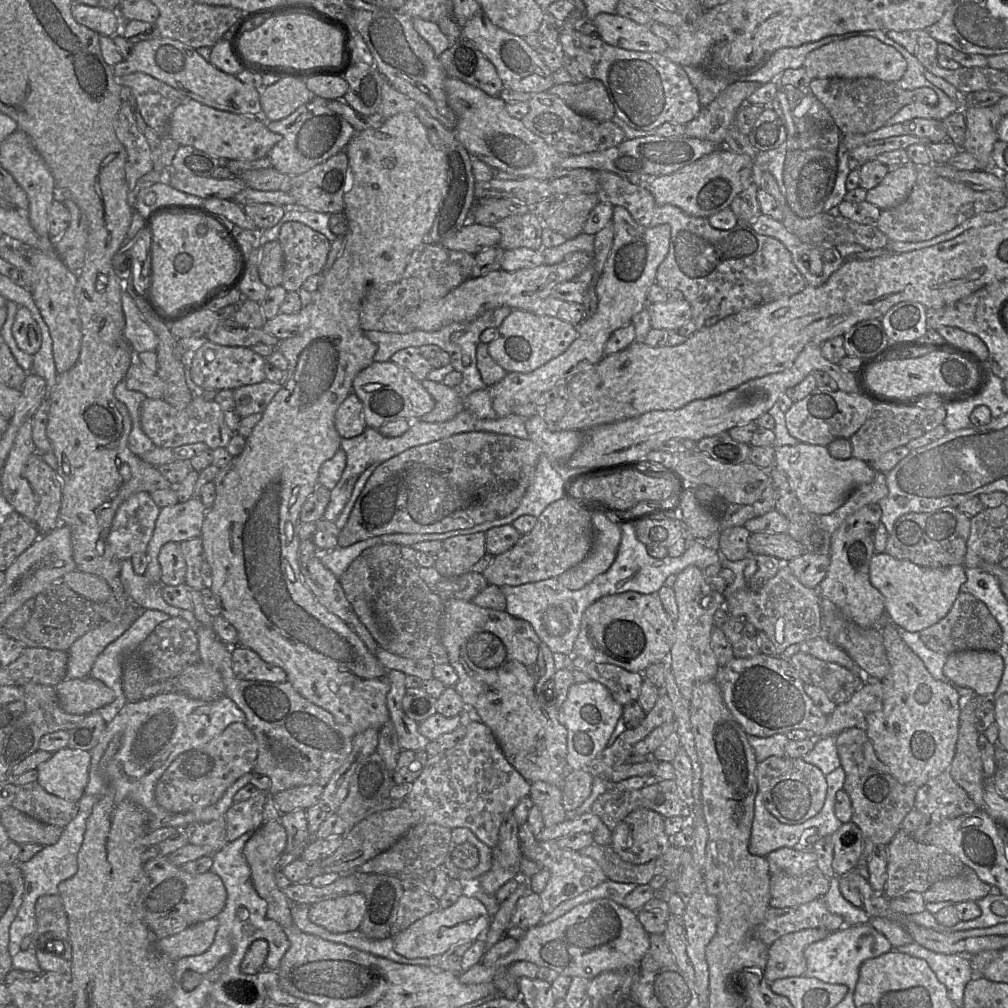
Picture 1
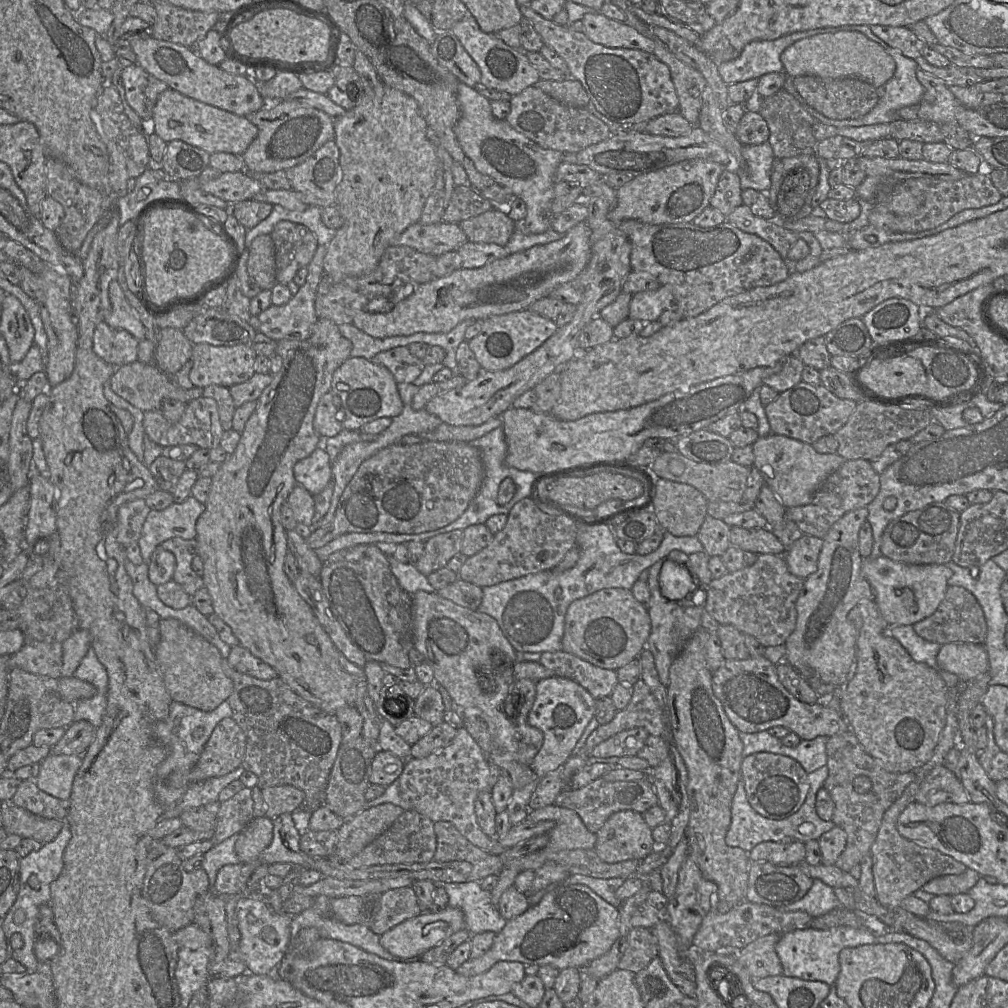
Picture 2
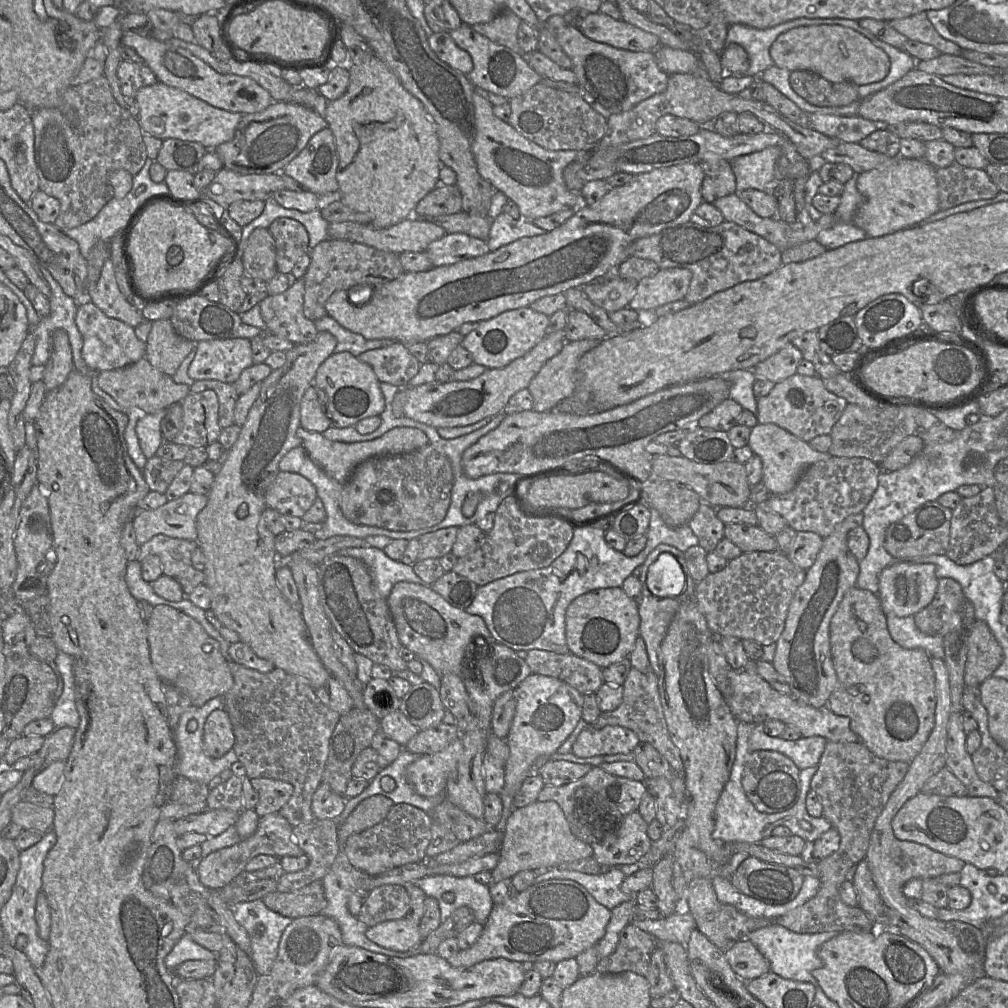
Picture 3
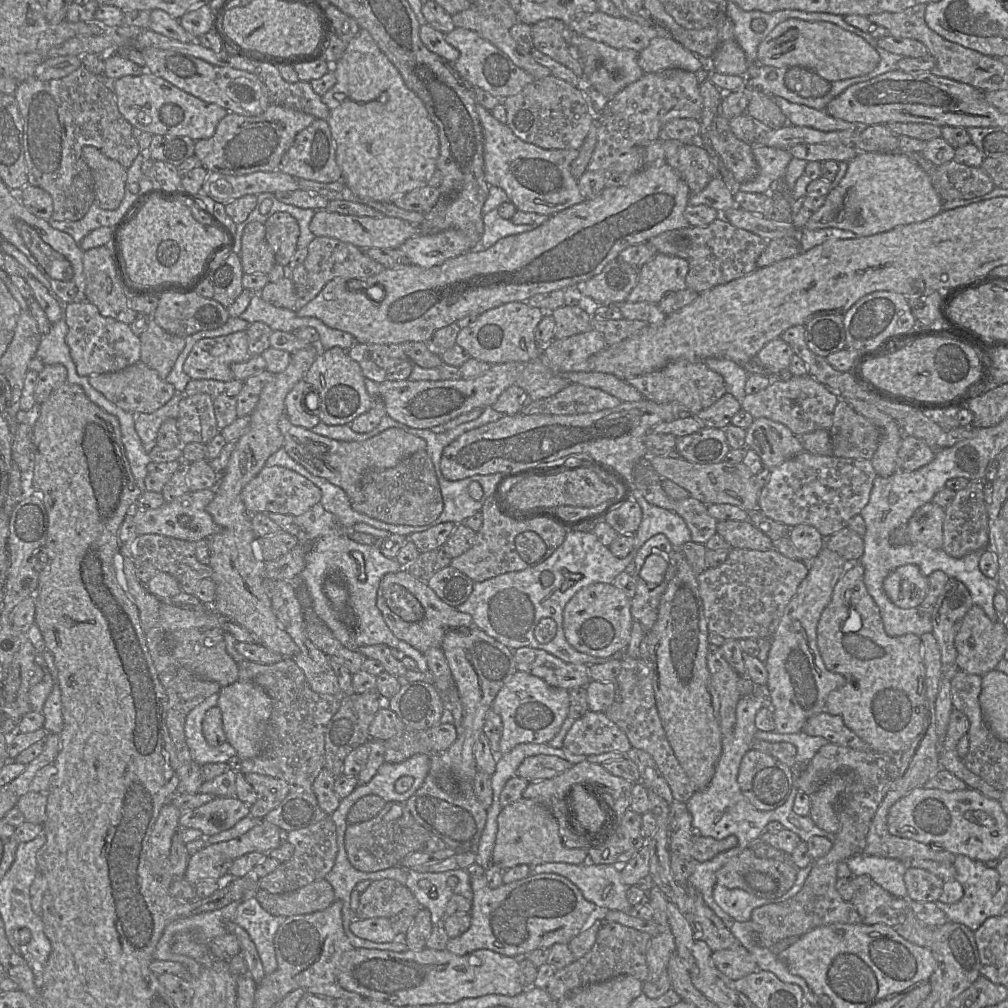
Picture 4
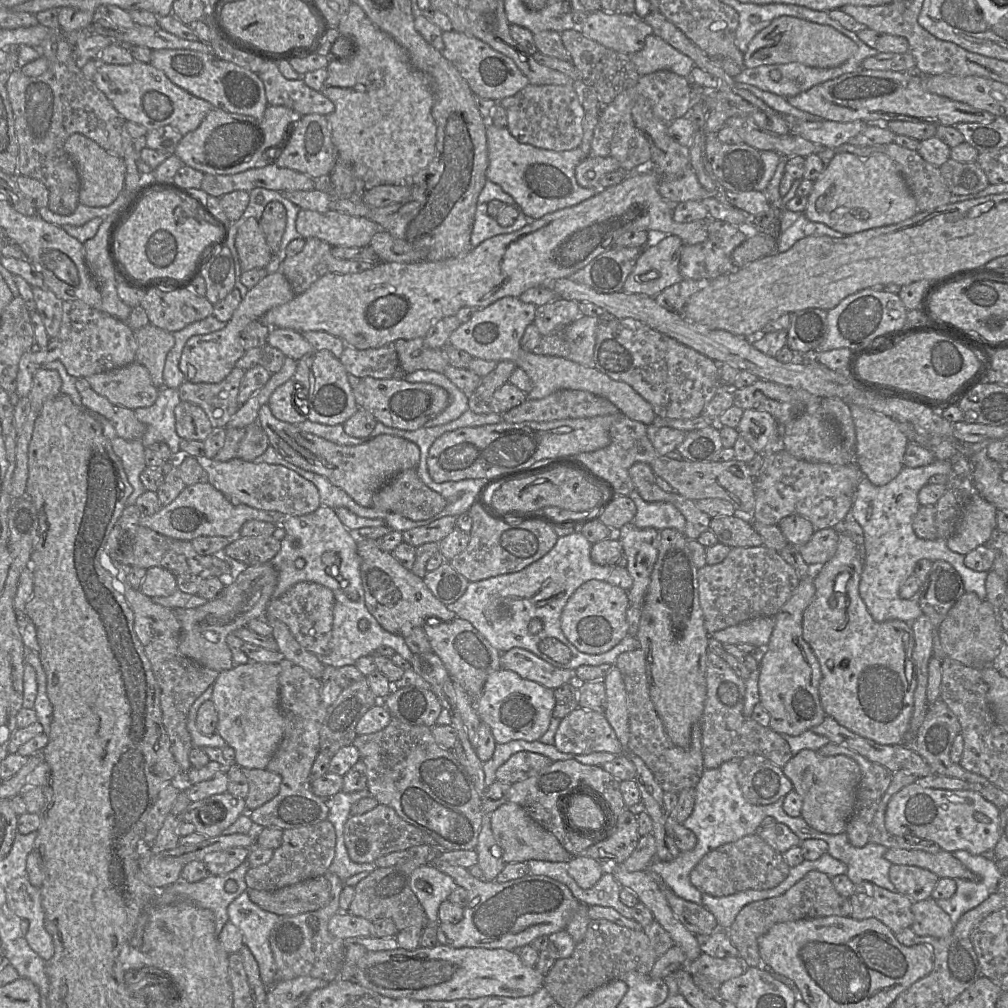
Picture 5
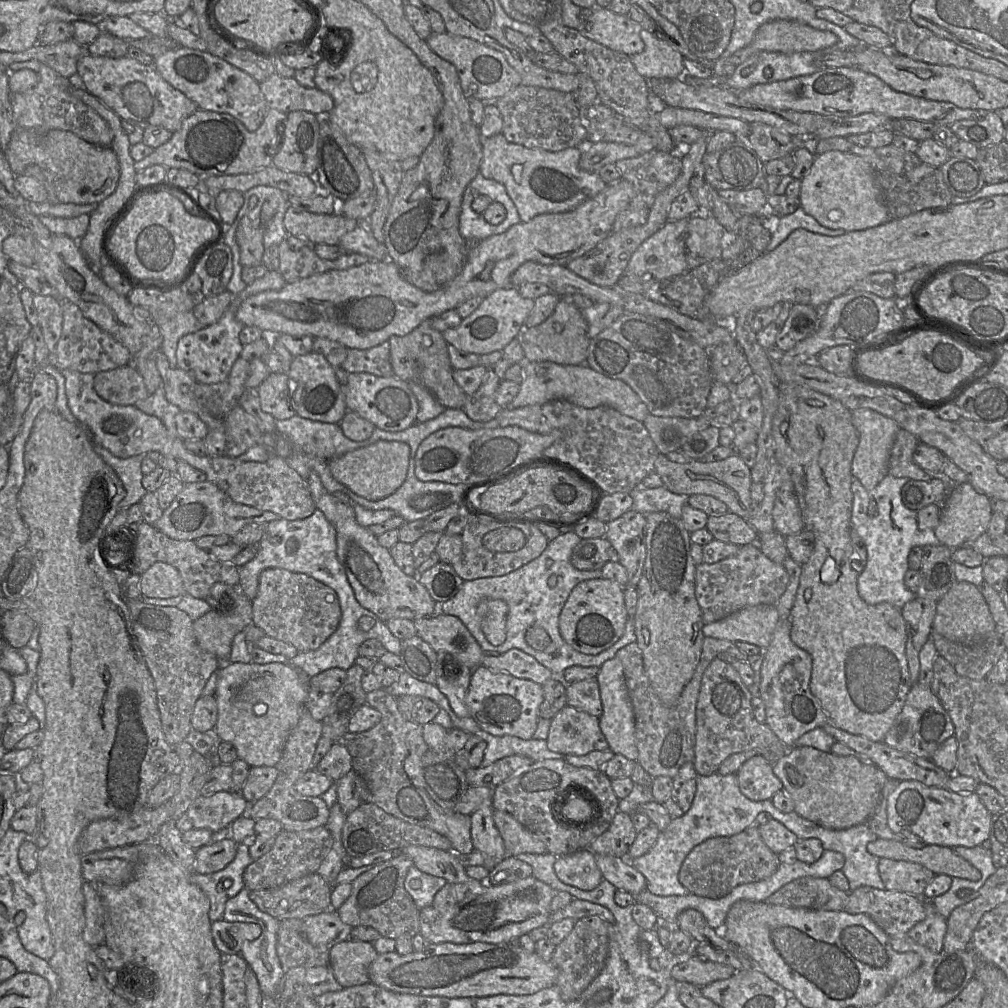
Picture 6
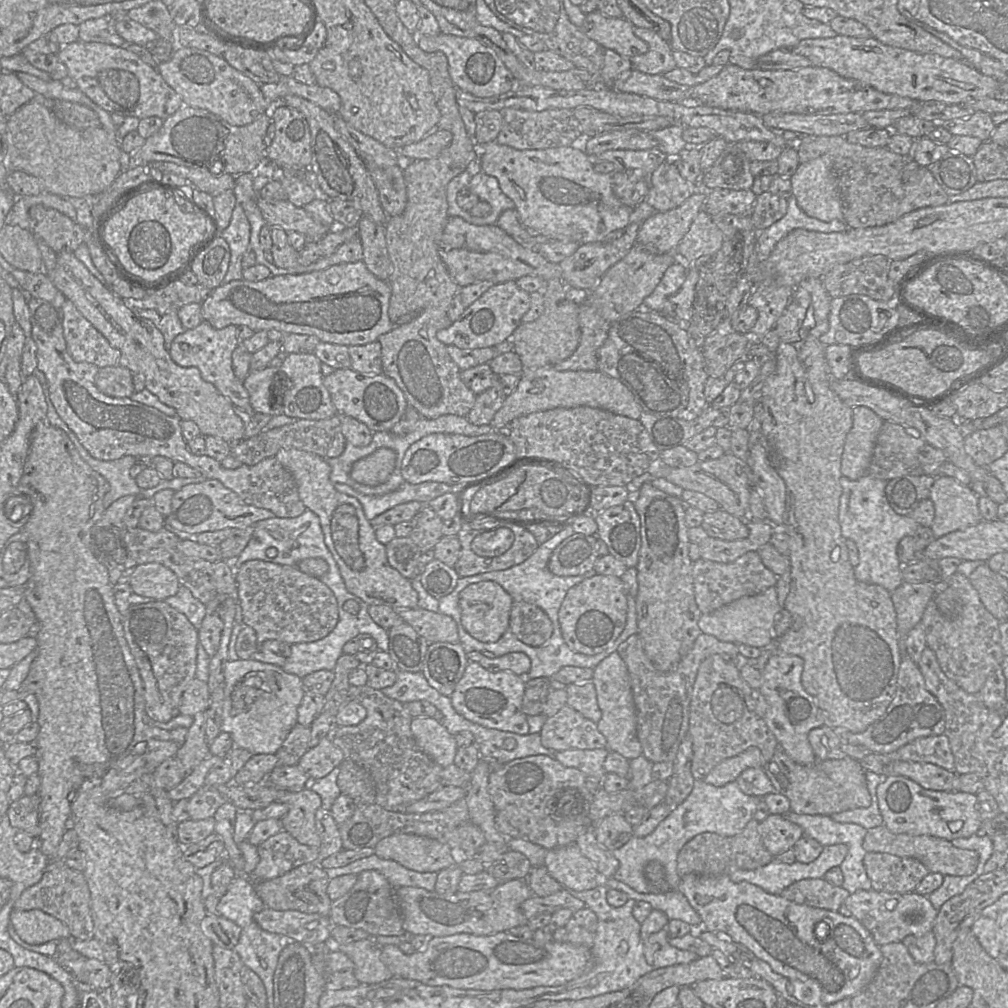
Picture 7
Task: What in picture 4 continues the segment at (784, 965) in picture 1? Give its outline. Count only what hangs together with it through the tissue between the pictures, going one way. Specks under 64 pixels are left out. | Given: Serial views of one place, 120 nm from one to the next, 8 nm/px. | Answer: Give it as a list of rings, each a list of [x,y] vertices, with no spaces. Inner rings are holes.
[[[740,943],[712,953],[715,966],[732,980],[757,971],[758,965],[751,953]]]

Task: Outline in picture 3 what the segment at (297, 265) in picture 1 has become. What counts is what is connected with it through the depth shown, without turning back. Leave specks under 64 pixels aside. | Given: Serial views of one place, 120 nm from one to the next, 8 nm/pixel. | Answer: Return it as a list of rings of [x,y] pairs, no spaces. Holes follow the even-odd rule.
[[[287,217],[275,219],[268,229],[275,241],[277,271],[289,275],[295,263],[310,251],[308,232],[302,223]]]

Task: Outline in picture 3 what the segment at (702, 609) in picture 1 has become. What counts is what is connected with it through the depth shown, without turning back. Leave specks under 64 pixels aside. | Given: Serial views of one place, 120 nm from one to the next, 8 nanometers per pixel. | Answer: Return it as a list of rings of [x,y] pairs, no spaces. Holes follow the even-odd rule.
[[[659,544],[656,546],[647,556],[644,563],[641,565],[642,572],[639,575],[639,580],[641,582],[642,586],[642,600],[640,603],[638,603],[638,612],[640,616],[640,635],[642,636],[647,650],[647,655],[650,663],[651,670],[655,672],[658,676],[659,672],[659,666],[658,666],[658,650],[659,647],[667,633],[668,627],[676,614],[679,607],[686,601],[694,600],[695,598],[695,591],[696,591],[696,584],[698,583],[695,581],[688,569],[687,562],[685,560],[684,553],[677,549],[674,546],[668,545],[668,544]],[[661,553],[671,553],[680,563],[685,577],[686,577],[686,583],[683,592],[679,596],[674,597],[657,597],[655,596],[648,588],[646,583],[646,576],[647,576],[647,570],[651,564],[653,564],[658,556]]]

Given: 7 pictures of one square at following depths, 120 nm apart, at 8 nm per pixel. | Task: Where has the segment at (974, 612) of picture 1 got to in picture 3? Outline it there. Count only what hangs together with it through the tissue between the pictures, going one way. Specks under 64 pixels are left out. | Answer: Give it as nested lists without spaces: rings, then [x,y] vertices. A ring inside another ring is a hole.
[[[952,578],[938,579],[933,600],[914,615],[917,628],[927,635],[945,635],[962,623],[962,604],[966,600],[960,584]]]

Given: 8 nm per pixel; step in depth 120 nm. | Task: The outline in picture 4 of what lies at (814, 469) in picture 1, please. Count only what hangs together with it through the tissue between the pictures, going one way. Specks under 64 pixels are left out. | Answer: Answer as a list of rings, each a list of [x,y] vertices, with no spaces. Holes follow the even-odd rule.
[[[764,417],[755,418],[746,430],[745,445],[760,457],[763,467],[770,470],[804,451],[799,438],[788,427]]]

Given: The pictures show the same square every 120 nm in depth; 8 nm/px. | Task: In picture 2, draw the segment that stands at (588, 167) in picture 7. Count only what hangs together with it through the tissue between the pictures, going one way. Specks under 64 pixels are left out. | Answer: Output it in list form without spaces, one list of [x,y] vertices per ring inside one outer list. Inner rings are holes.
[[[460,81],[458,102],[460,118],[454,126],[454,133],[464,153],[479,172],[510,189],[526,204],[527,213],[522,221],[517,221],[518,229],[524,234],[541,234],[552,229],[555,216],[551,213],[550,206],[554,197],[554,174],[563,162],[565,153],[542,148],[516,131],[505,119],[497,119],[492,113],[491,101],[477,88]]]

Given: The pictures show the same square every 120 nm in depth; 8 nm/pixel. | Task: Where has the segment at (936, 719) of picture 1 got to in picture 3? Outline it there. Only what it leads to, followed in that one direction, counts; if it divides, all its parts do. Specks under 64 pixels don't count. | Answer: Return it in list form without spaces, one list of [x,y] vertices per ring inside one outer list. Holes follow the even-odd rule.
[[[851,587],[830,622],[831,657],[838,678],[827,706],[850,719],[851,730],[876,756],[910,763],[921,751],[933,726],[935,675],[928,653],[897,644],[887,629],[878,595]]]

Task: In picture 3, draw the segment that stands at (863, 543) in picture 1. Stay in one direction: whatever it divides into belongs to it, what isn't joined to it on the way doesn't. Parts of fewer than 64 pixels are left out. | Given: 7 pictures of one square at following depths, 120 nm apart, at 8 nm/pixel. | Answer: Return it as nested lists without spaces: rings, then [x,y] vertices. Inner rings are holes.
[[[862,513],[851,514],[840,522],[829,536],[824,538],[815,562],[806,571],[804,582],[798,587],[790,602],[784,630],[775,643],[776,651],[771,663],[790,685],[790,695],[796,700],[815,708],[826,705],[830,695],[837,687],[838,678],[830,649],[830,622],[846,591],[856,586],[859,575],[859,561],[847,547],[847,534],[851,529],[862,526],[862,523]]]

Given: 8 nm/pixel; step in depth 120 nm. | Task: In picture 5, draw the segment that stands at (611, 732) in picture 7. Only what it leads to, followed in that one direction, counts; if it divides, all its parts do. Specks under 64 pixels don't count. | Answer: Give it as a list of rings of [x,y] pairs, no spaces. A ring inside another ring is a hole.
[[[613,665],[603,680],[606,689],[606,709],[603,713],[616,733],[622,747],[628,750],[629,719],[627,693],[621,672]]]

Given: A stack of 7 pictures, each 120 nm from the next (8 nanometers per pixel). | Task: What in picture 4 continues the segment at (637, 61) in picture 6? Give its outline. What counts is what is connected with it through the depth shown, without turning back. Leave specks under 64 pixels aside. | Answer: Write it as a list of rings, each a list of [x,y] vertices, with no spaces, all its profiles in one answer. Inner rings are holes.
[[[660,28],[659,35],[639,52],[638,64],[645,74],[668,68],[696,73],[704,68],[704,61],[700,57],[687,50],[667,33],[660,32]]]

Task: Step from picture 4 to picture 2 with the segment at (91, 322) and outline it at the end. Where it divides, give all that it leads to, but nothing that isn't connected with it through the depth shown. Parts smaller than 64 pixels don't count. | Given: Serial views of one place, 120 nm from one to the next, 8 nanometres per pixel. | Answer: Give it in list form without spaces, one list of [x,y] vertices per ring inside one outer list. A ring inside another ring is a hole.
[[[106,322],[97,324],[93,334],[93,351],[105,362],[122,366],[138,360],[139,341],[124,329],[114,329]]]

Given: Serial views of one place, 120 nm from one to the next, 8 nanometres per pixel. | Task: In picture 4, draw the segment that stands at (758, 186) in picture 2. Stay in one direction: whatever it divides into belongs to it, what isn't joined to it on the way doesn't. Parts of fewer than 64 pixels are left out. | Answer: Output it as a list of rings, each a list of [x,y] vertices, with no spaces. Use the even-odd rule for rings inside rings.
[[[753,145],[758,174],[752,180],[740,183],[738,191],[770,194],[770,185],[783,178],[793,156],[786,149]]]

